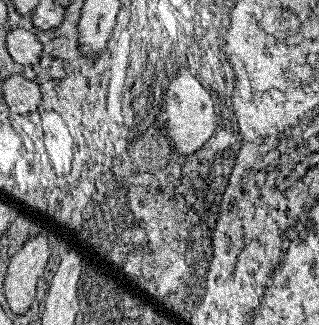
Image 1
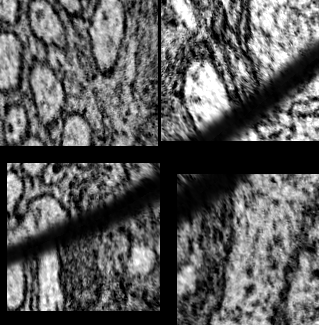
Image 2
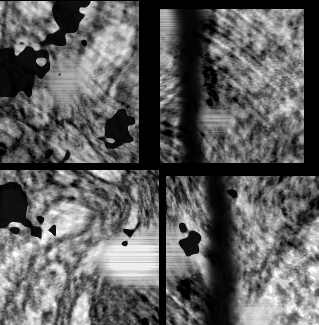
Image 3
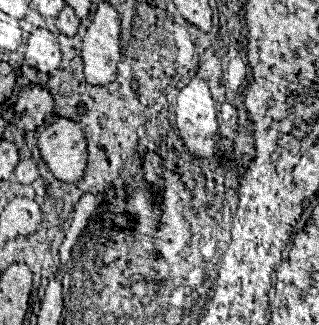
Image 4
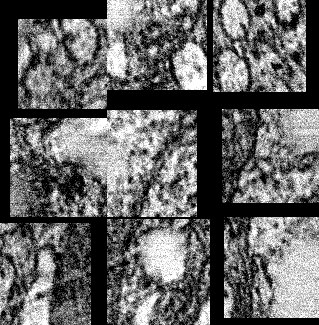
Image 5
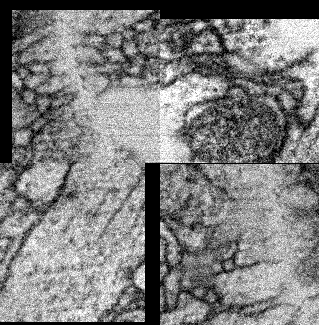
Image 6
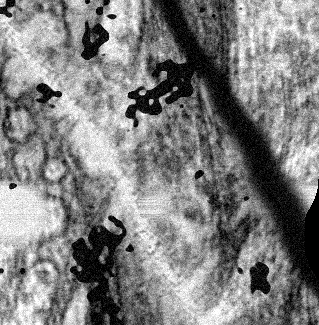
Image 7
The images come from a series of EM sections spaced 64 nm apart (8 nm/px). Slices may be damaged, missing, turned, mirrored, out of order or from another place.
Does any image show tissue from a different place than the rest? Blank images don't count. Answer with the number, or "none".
6

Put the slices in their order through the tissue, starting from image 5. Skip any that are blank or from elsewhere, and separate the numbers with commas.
5, 1, 2, 4, 7, 3

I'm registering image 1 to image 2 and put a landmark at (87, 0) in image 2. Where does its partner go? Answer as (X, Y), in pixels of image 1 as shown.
(73, 8)

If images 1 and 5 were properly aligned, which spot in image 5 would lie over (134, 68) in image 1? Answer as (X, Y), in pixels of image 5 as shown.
(136, 43)

